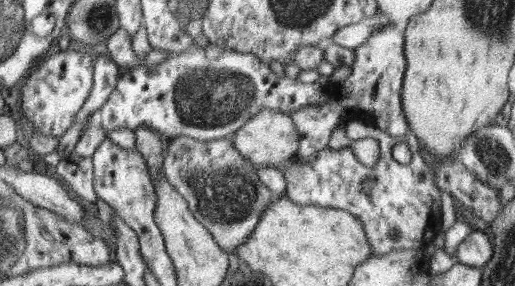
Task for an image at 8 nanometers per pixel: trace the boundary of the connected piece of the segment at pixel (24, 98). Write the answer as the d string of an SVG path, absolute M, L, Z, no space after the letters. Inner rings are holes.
M87 49L59 51L43 59L23 80L17 89L21 97L19 112L22 112L24 120L33 125L34 133L59 138L74 126L75 118L86 105L94 87L94 59L94 53Z

